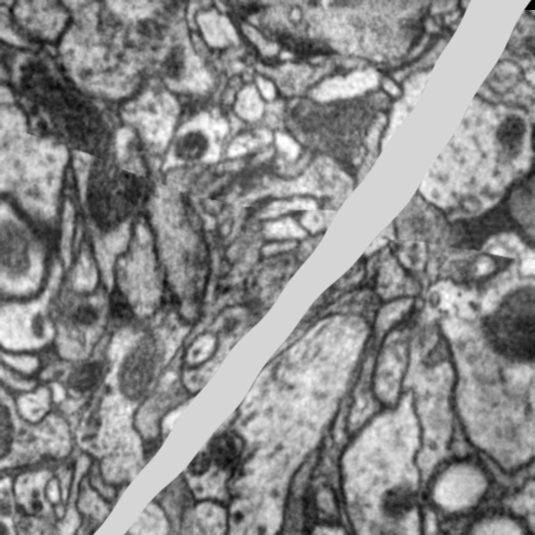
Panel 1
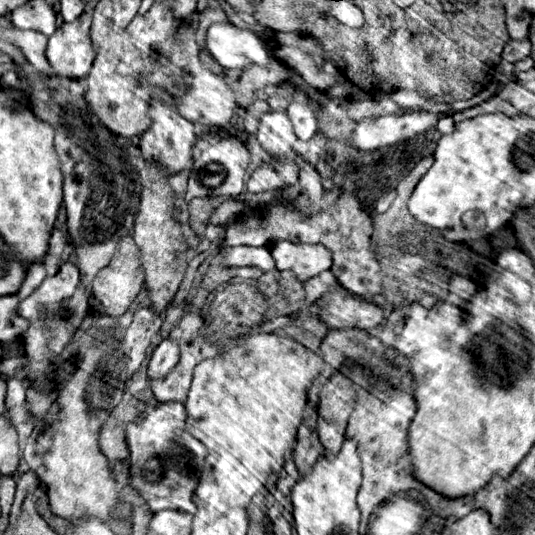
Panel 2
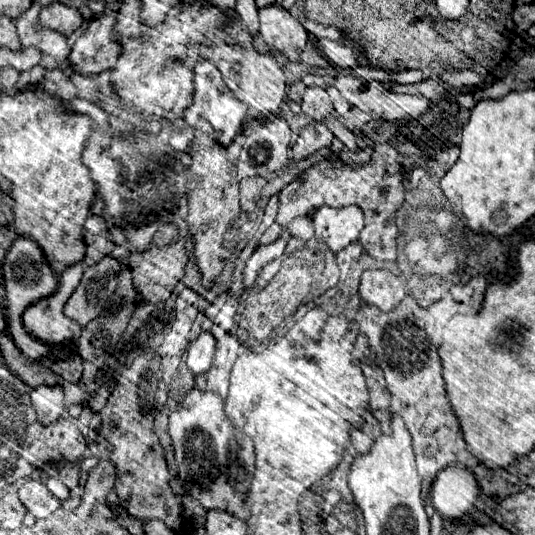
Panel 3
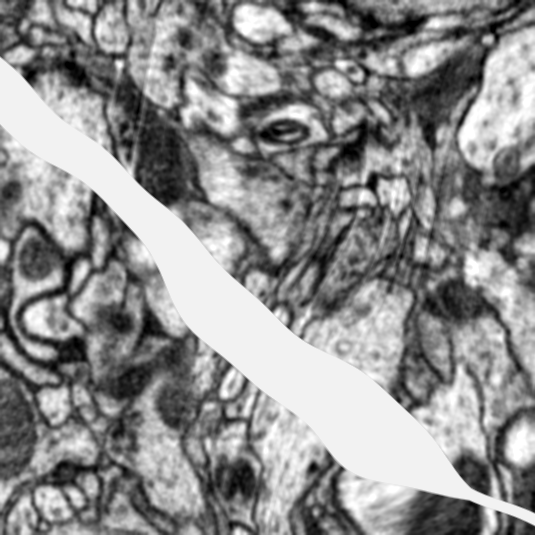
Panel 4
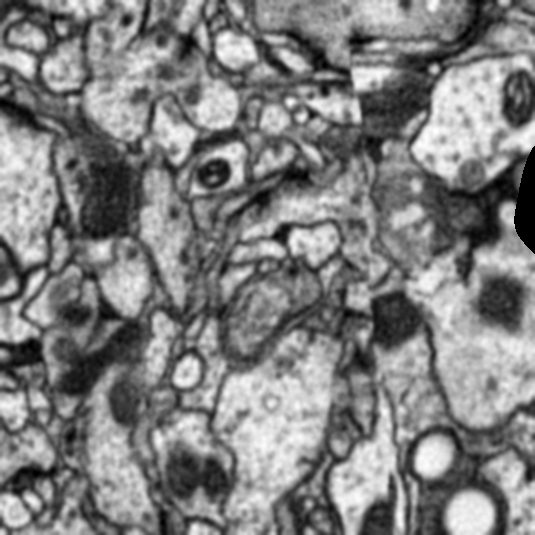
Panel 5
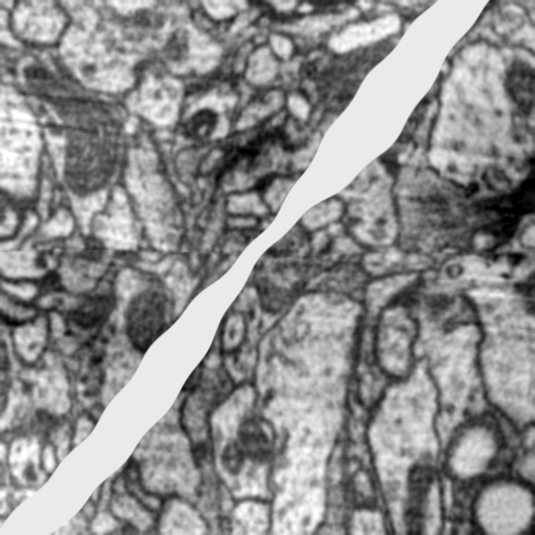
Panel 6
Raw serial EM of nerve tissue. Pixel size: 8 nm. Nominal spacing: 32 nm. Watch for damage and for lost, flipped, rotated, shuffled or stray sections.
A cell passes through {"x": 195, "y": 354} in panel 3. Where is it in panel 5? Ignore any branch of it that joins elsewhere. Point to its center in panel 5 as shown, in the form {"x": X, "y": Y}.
{"x": 189, "y": 372}

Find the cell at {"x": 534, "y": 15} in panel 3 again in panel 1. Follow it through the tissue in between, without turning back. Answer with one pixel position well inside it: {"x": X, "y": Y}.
{"x": 443, "y": 6}

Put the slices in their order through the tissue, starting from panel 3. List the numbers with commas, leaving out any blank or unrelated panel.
3, 5, 4, 2, 6, 1

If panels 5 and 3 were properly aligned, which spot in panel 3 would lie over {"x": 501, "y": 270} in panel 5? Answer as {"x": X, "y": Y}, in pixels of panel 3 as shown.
{"x": 513, "y": 308}

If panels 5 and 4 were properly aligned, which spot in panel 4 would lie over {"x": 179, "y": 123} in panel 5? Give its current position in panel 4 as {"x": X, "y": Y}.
{"x": 209, "y": 91}

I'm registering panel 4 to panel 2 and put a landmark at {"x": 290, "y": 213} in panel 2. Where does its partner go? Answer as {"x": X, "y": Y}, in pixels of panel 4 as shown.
{"x": 377, "y": 147}

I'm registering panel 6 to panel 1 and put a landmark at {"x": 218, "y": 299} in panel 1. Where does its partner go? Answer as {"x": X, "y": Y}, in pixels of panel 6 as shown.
{"x": 221, "y": 261}

